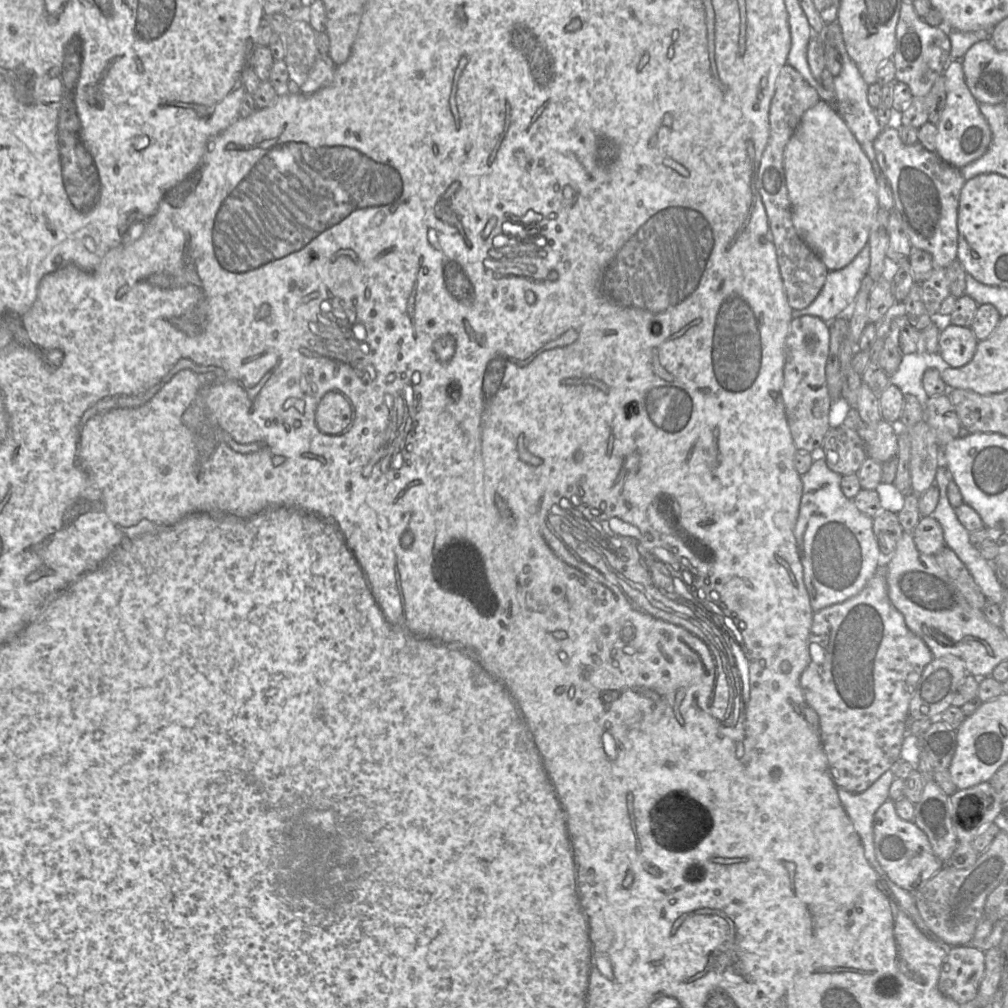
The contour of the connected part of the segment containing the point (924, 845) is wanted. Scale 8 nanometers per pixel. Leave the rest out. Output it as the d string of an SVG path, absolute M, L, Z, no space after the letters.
M891 798L887 799L875 812L874 848L881 868L891 881L911 893L944 866L944 863L933 852L927 835L914 821L900 818L895 809L895 801Z

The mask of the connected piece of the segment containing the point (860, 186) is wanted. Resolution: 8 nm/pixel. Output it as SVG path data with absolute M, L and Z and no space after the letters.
M820 98L819 102L808 109L802 116L797 129L785 146L783 163L789 198L791 202L792 221L798 235L818 255L821 261L825 264L827 270L838 270L843 268L854 259L863 246L868 242L869 231L879 209L877 197L877 176L873 171L870 160L835 108Z

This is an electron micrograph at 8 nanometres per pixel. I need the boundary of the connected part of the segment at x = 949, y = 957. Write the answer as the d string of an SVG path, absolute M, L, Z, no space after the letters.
M970 945L947 947L938 989L963 1005L974 1000L985 972L985 952Z

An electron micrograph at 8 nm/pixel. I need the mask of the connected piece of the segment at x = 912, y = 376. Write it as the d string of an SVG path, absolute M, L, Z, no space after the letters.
M939 353L904 354L897 371L890 376L890 383L896 385L901 392L916 396L923 404L929 397L922 385L923 374L927 369L941 371L949 365Z

